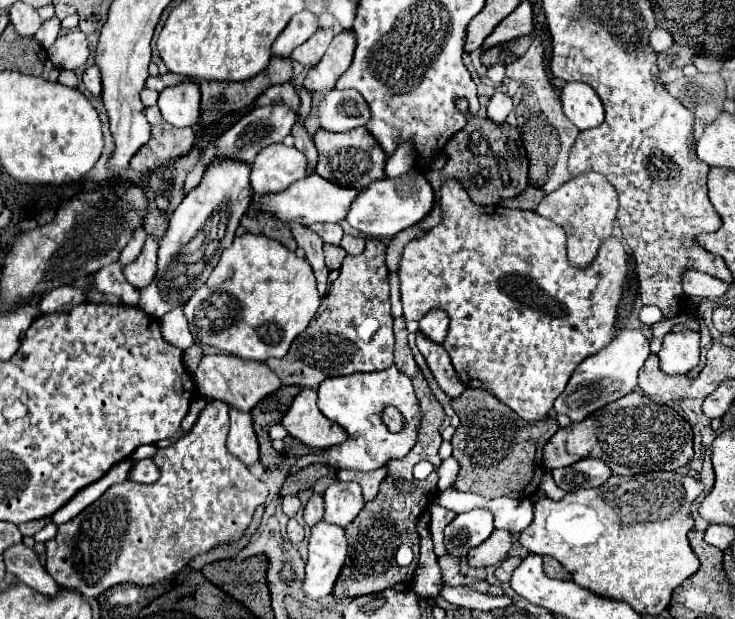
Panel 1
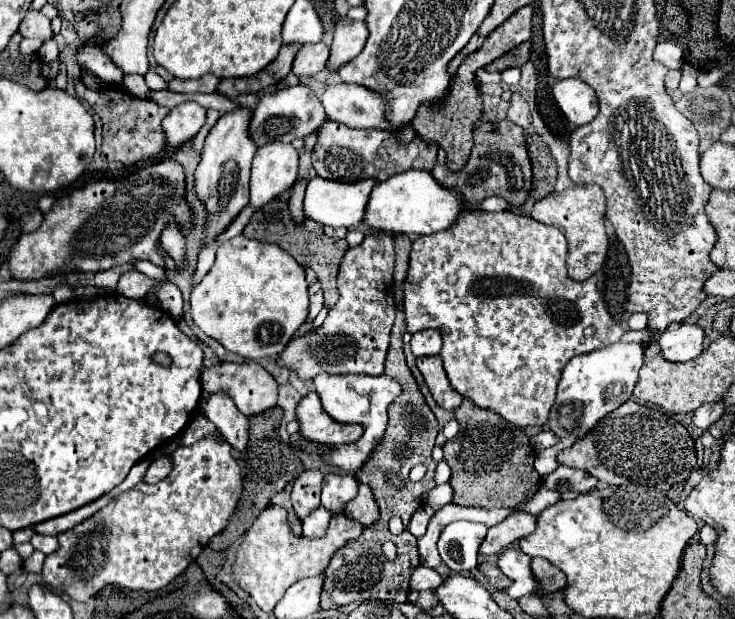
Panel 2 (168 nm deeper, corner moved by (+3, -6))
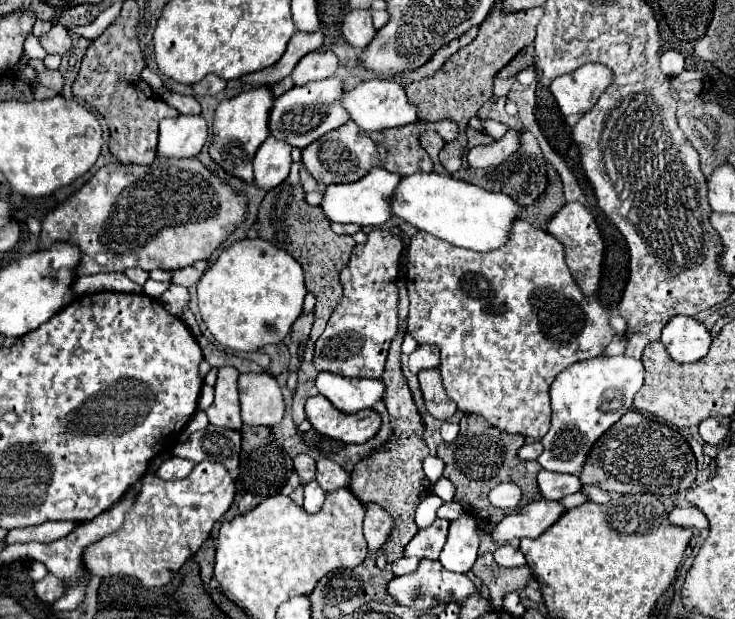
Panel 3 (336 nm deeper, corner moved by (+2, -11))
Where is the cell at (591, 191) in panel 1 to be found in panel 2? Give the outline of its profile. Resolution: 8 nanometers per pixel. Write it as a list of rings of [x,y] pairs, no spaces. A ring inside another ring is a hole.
[[[573,186],[563,192],[553,192],[535,204],[531,216],[537,222],[555,226],[565,234],[565,238],[569,242],[567,270],[573,280],[587,280],[595,272],[601,270],[607,248],[609,248],[609,240],[607,240],[605,226],[603,226],[605,198],[603,198],[603,190],[599,190],[599,186]]]

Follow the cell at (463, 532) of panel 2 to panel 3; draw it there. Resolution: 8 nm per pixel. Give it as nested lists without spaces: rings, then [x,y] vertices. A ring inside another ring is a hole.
[[[464,513],[462,517],[450,523],[450,535],[440,553],[440,563],[448,571],[468,573],[476,561],[478,545],[480,545],[480,535],[476,519]]]

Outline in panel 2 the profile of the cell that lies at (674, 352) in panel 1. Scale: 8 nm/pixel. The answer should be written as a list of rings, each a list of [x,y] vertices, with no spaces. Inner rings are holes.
[[[673,322],[659,338],[663,356],[669,362],[687,362],[703,352],[705,332],[697,324]]]

